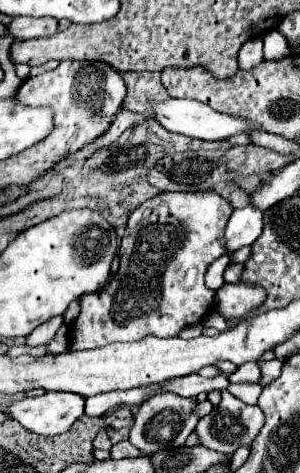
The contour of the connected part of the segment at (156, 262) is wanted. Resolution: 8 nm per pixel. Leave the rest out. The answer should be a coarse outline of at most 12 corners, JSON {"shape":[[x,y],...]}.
{"shape":[[162,192],[120,270],[80,298],[70,350],[176,336],[214,308],[204,274],[234,208]]}

